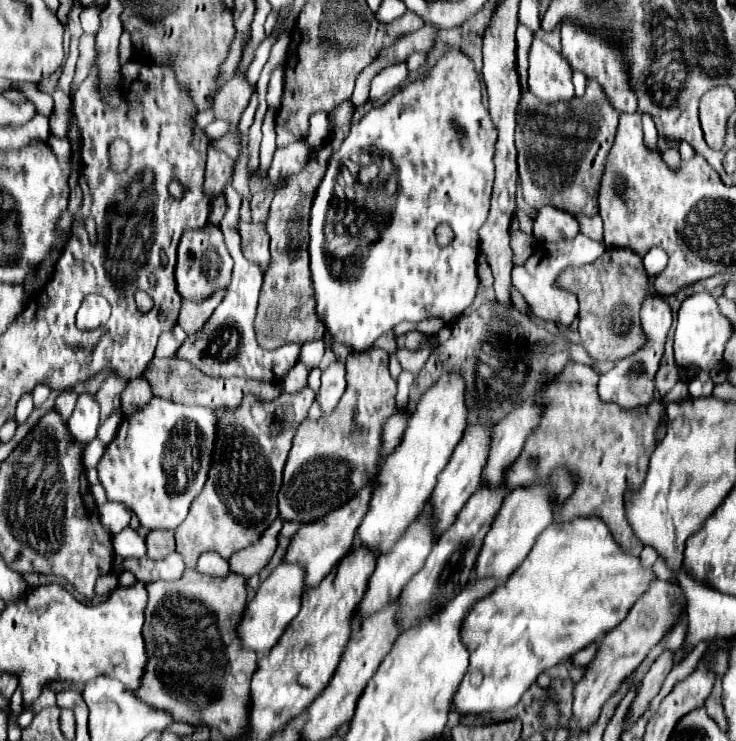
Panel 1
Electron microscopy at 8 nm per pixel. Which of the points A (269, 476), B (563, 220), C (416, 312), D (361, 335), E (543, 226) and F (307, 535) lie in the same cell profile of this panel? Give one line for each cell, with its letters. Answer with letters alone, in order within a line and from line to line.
A
B E
C D
F

